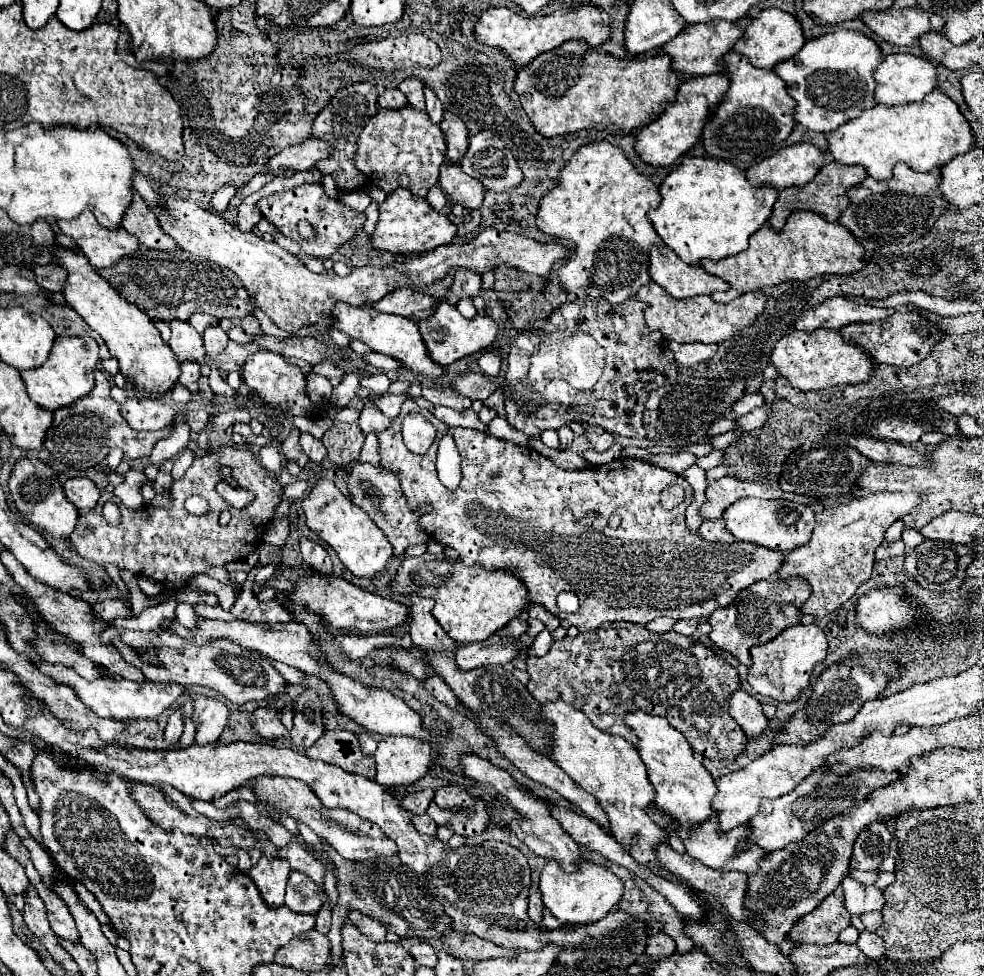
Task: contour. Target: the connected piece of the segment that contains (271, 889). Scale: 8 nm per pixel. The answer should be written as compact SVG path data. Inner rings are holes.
M265 857L259 859L255 867L251 867L249 877L257 885L261 899L269 907L283 907L285 883L289 879L289 863L283 859L269 861Z

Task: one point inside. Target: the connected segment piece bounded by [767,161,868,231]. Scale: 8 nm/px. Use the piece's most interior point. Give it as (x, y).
(826, 195)

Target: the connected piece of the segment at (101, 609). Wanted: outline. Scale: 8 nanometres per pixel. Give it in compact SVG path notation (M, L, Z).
M117 597L117 599L109 599L109 601L99 601L93 605L95 613L99 617L103 617L105 621L115 621L115 619L129 619L133 617L133 609L129 605L129 597Z

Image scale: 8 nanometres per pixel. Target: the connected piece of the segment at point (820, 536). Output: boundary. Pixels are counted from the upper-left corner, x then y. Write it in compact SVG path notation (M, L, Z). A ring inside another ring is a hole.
M873 493L817 513L817 525L809 543L789 551L779 569L779 579L799 575L811 585L811 597L803 603L801 613L825 617L849 601L859 585L869 579L875 561L875 549L881 545L887 527L901 515L911 513L911 509L917 505L917 493Z

